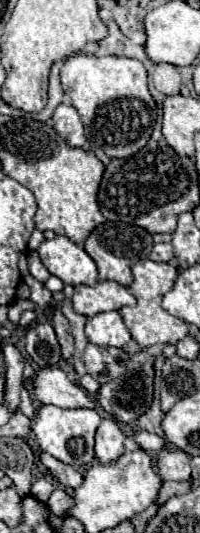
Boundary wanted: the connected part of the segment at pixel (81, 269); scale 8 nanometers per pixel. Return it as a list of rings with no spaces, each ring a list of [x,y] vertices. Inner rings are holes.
[[[66,236],[44,240],[38,248],[38,254],[48,272],[52,276],[58,276],[64,284],[94,286],[98,282],[96,262],[86,254],[84,248]]]

